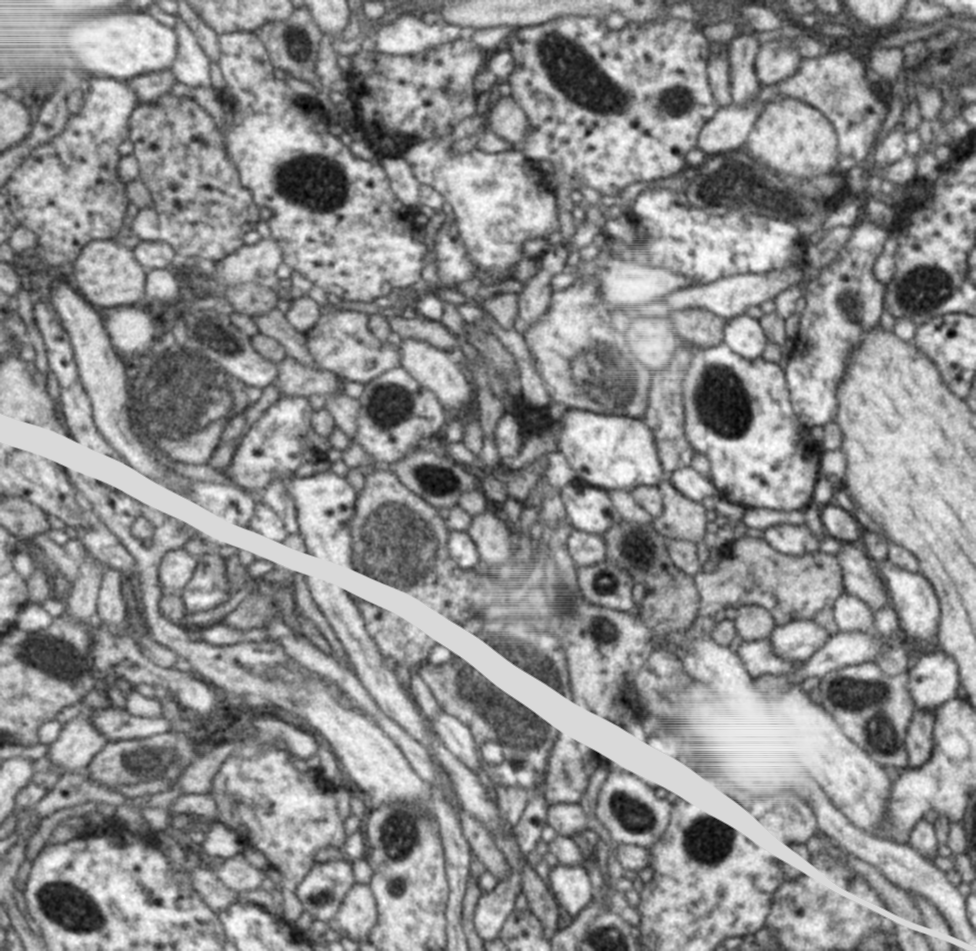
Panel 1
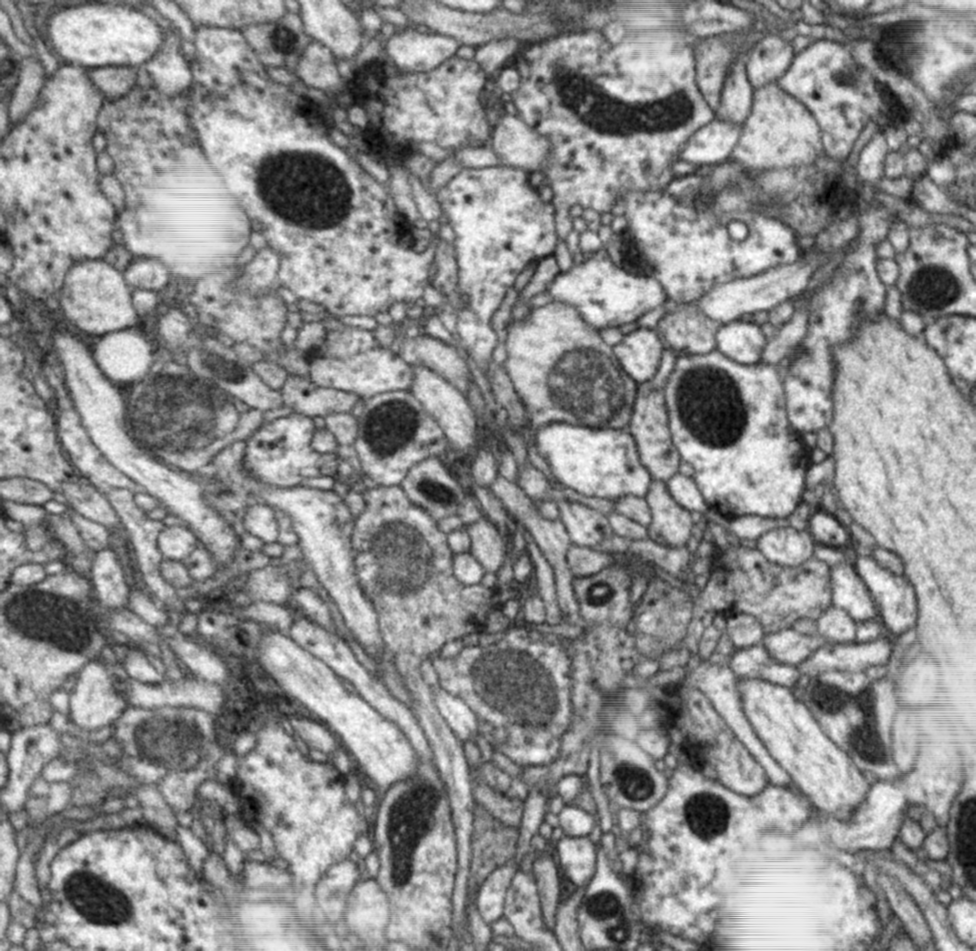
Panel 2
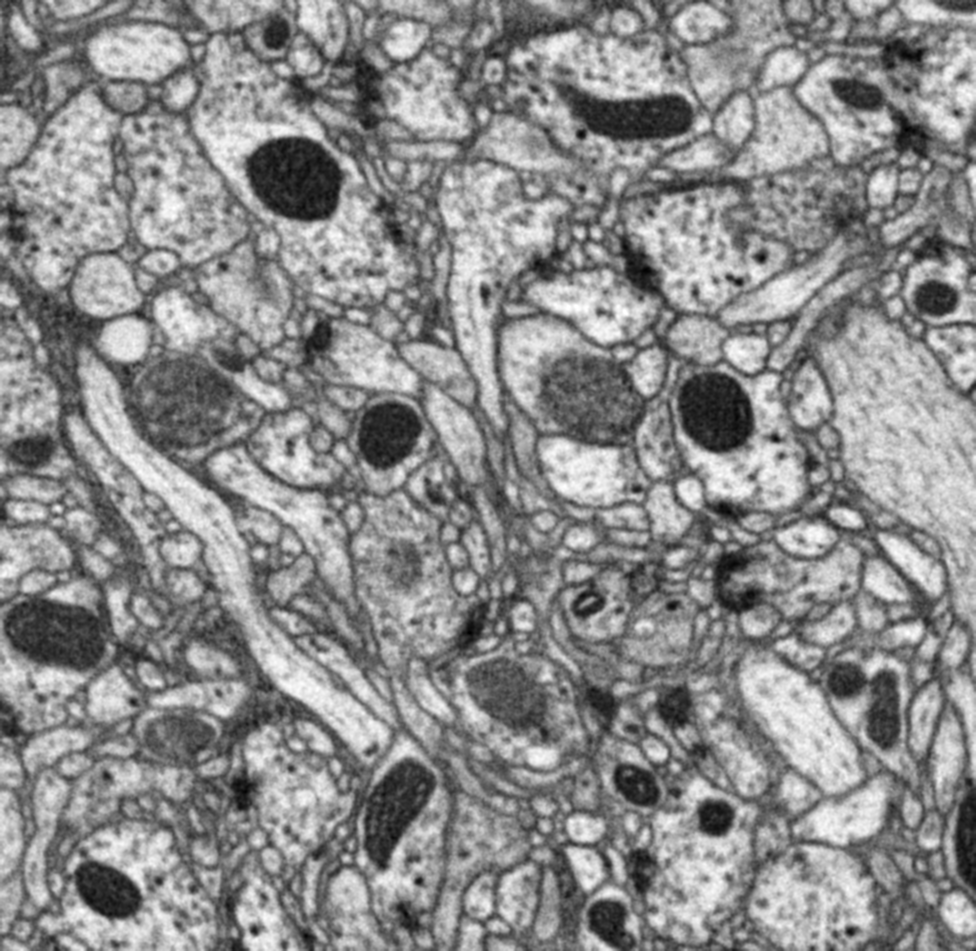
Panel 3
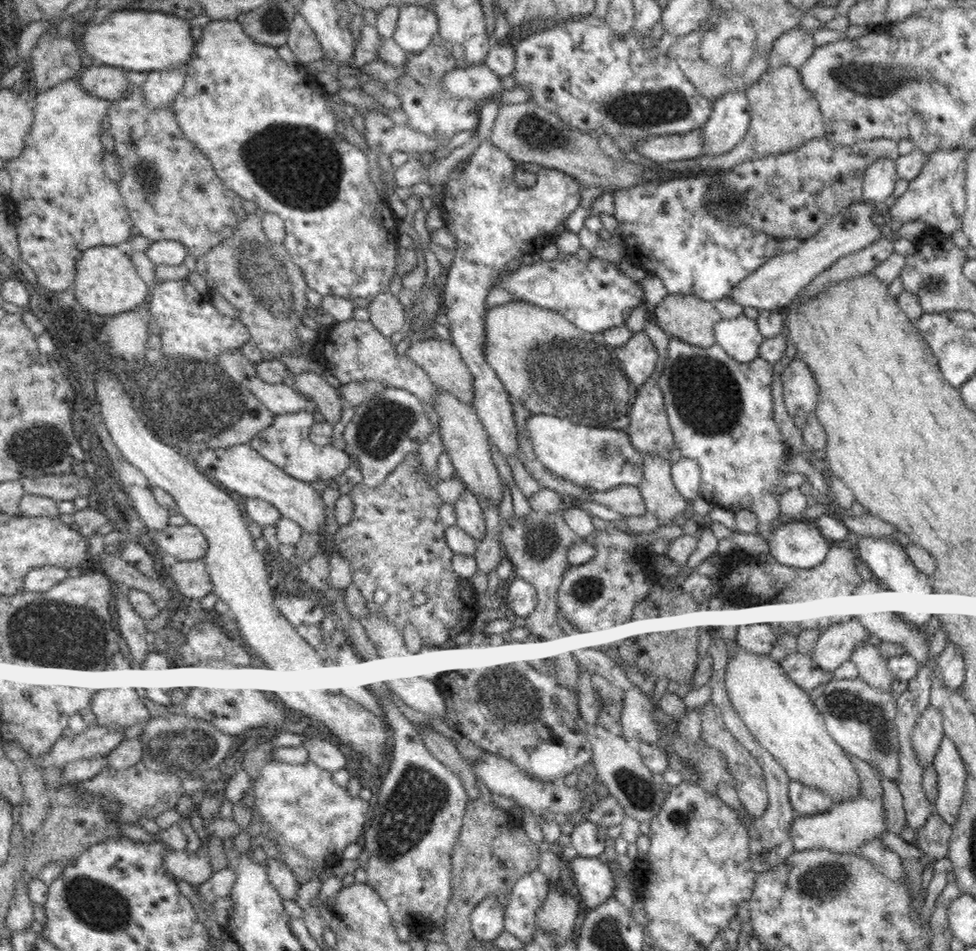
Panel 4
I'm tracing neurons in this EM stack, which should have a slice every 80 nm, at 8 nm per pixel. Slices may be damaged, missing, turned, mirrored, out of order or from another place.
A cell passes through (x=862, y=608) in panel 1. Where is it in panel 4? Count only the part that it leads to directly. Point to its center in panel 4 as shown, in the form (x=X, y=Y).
(x=873, y=667)

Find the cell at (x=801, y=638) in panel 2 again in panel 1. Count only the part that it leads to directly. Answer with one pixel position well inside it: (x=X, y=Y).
(x=796, y=641)

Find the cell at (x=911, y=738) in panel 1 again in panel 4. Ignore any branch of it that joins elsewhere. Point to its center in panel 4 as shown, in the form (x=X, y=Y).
(x=926, y=739)

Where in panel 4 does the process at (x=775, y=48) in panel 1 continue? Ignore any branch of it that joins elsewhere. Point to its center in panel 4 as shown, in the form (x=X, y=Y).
(x=791, y=50)

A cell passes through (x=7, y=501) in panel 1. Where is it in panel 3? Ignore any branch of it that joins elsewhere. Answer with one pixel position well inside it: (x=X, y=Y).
(x=23, y=487)

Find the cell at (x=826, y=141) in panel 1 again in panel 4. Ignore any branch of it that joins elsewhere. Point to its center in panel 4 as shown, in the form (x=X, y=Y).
(x=784, y=116)

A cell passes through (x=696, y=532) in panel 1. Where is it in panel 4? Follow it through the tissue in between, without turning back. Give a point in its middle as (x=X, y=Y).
(x=661, y=499)

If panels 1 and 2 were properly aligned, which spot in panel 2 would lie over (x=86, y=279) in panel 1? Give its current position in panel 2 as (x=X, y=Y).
(x=73, y=303)

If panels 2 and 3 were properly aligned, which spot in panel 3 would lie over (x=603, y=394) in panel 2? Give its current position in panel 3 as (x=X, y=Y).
(x=610, y=409)

